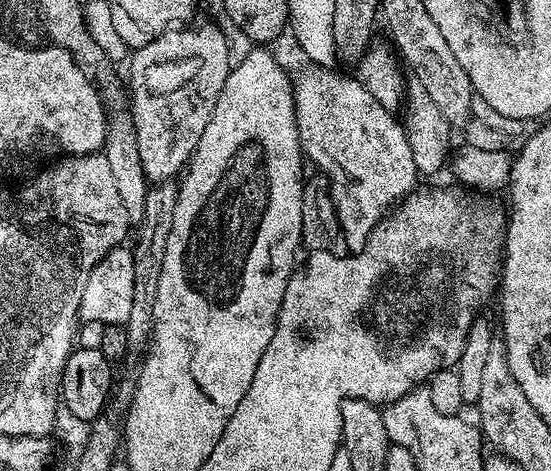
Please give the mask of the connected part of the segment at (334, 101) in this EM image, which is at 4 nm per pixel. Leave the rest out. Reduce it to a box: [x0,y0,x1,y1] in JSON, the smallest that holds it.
[293,68,420,253]

